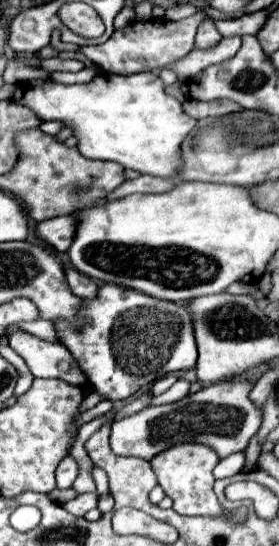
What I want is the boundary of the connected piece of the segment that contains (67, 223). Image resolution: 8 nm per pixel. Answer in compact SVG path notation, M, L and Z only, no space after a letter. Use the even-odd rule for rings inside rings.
M72 215L52 217L52 219L36 223L36 237L44 241L50 249L64 253L72 243L74 227L76 227L76 221L72 219Z

